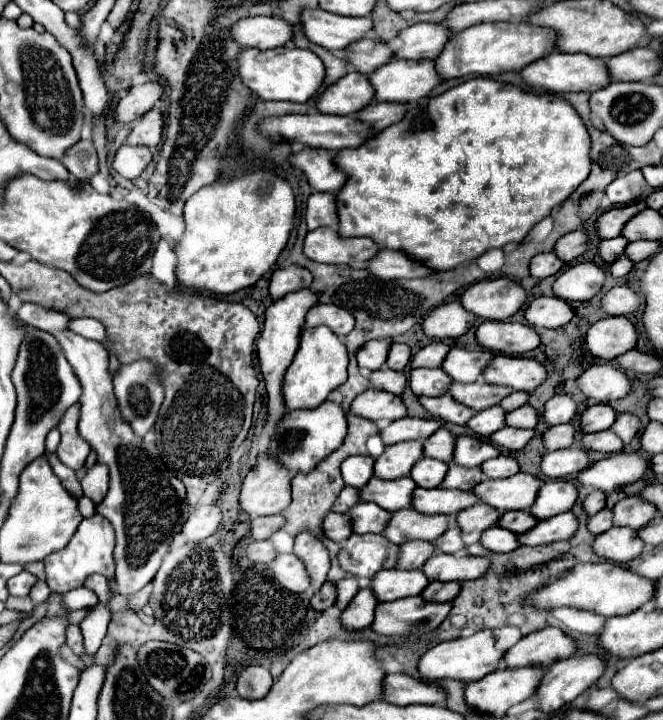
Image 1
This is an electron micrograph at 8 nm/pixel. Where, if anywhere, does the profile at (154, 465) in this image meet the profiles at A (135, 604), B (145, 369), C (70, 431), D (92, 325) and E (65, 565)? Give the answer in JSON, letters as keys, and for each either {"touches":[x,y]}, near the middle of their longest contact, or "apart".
{"A":{"touches":[139,589]},"B":{"touches":[119,411]},"C":{"touches":[78,430]},"D":{"touches":[81,335]},"E":{"touches":[114,540]}}

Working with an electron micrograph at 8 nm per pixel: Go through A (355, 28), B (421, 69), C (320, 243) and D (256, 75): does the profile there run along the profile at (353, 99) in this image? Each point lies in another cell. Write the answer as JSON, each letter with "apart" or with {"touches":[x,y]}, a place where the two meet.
{"A":"apart","B":{"touches":[371,86]},"C":"apart","D":{"touches":[318,94]}}

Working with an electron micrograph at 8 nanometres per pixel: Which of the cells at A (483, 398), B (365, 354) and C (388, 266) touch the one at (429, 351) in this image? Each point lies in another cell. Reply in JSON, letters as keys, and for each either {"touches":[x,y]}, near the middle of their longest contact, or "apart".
{"A":"apart","B":"apart","C":"apart"}

